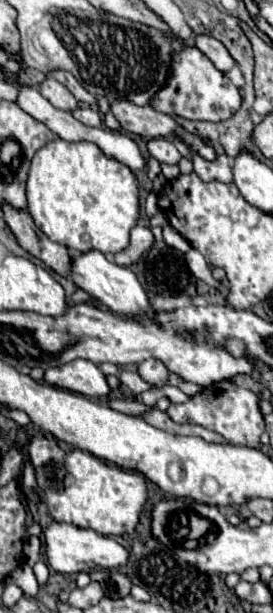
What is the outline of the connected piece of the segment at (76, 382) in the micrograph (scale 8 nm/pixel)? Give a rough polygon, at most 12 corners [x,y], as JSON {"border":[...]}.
{"border":[[85,360],[47,368],[45,382],[89,398],[111,392]]}

